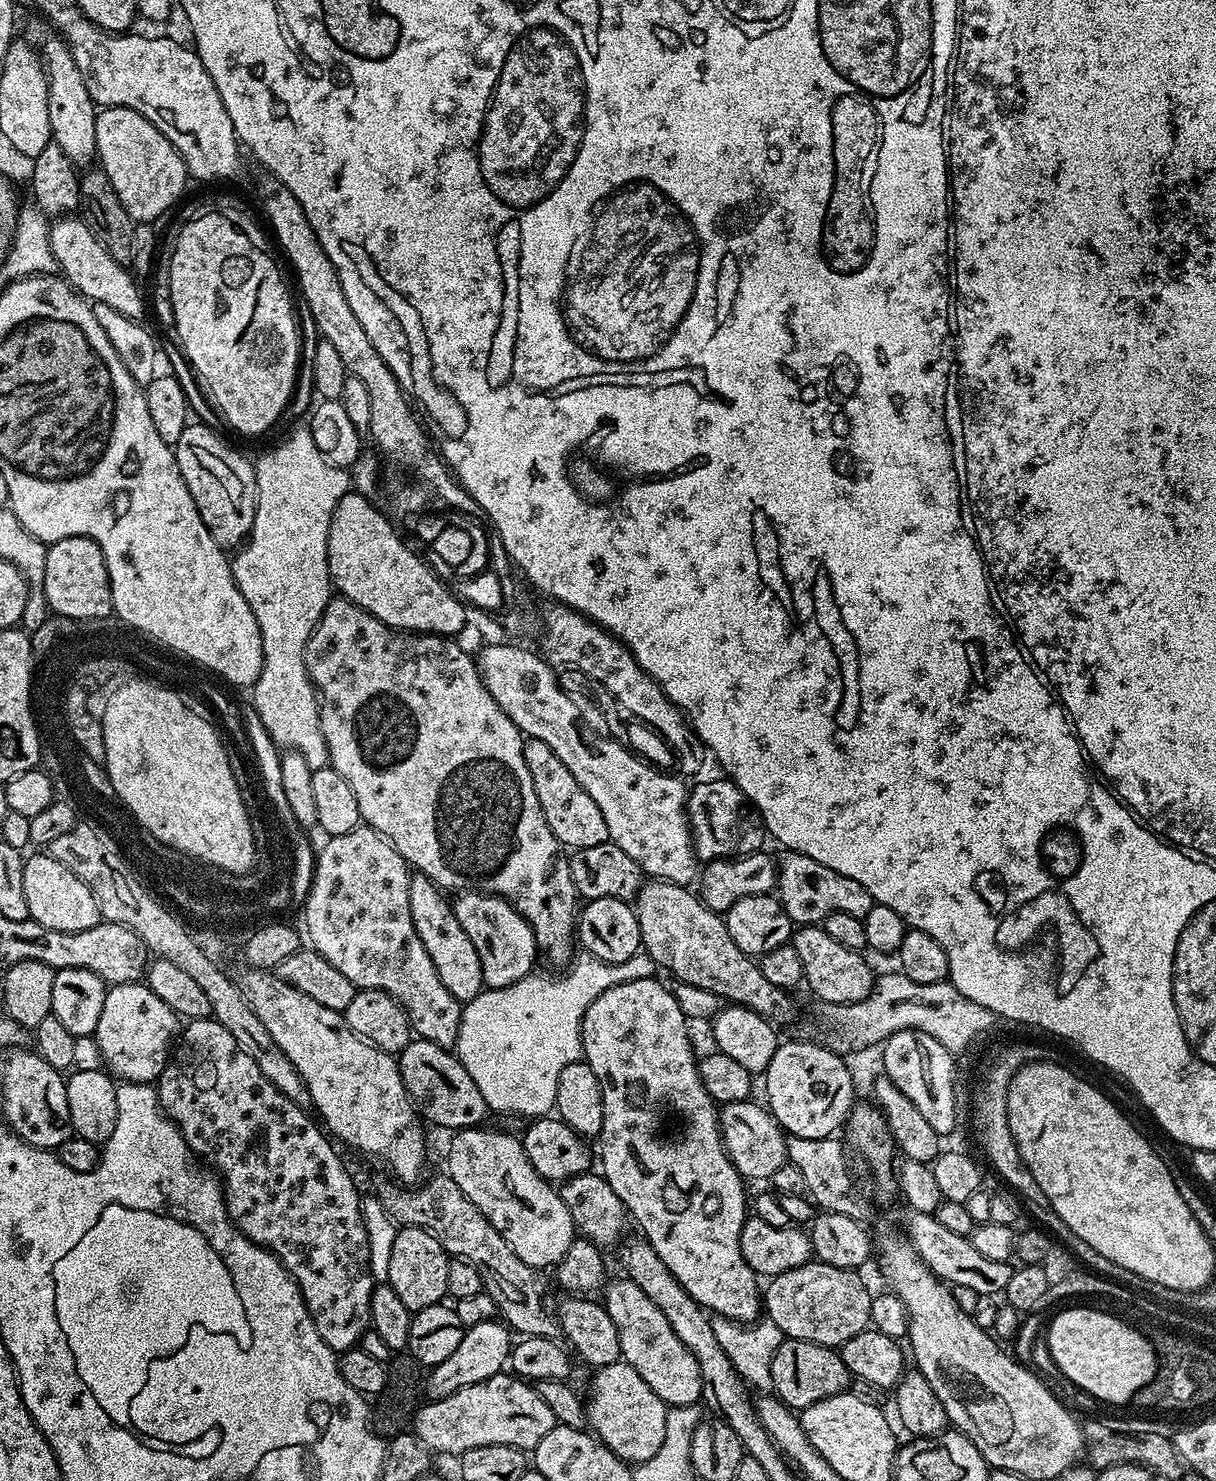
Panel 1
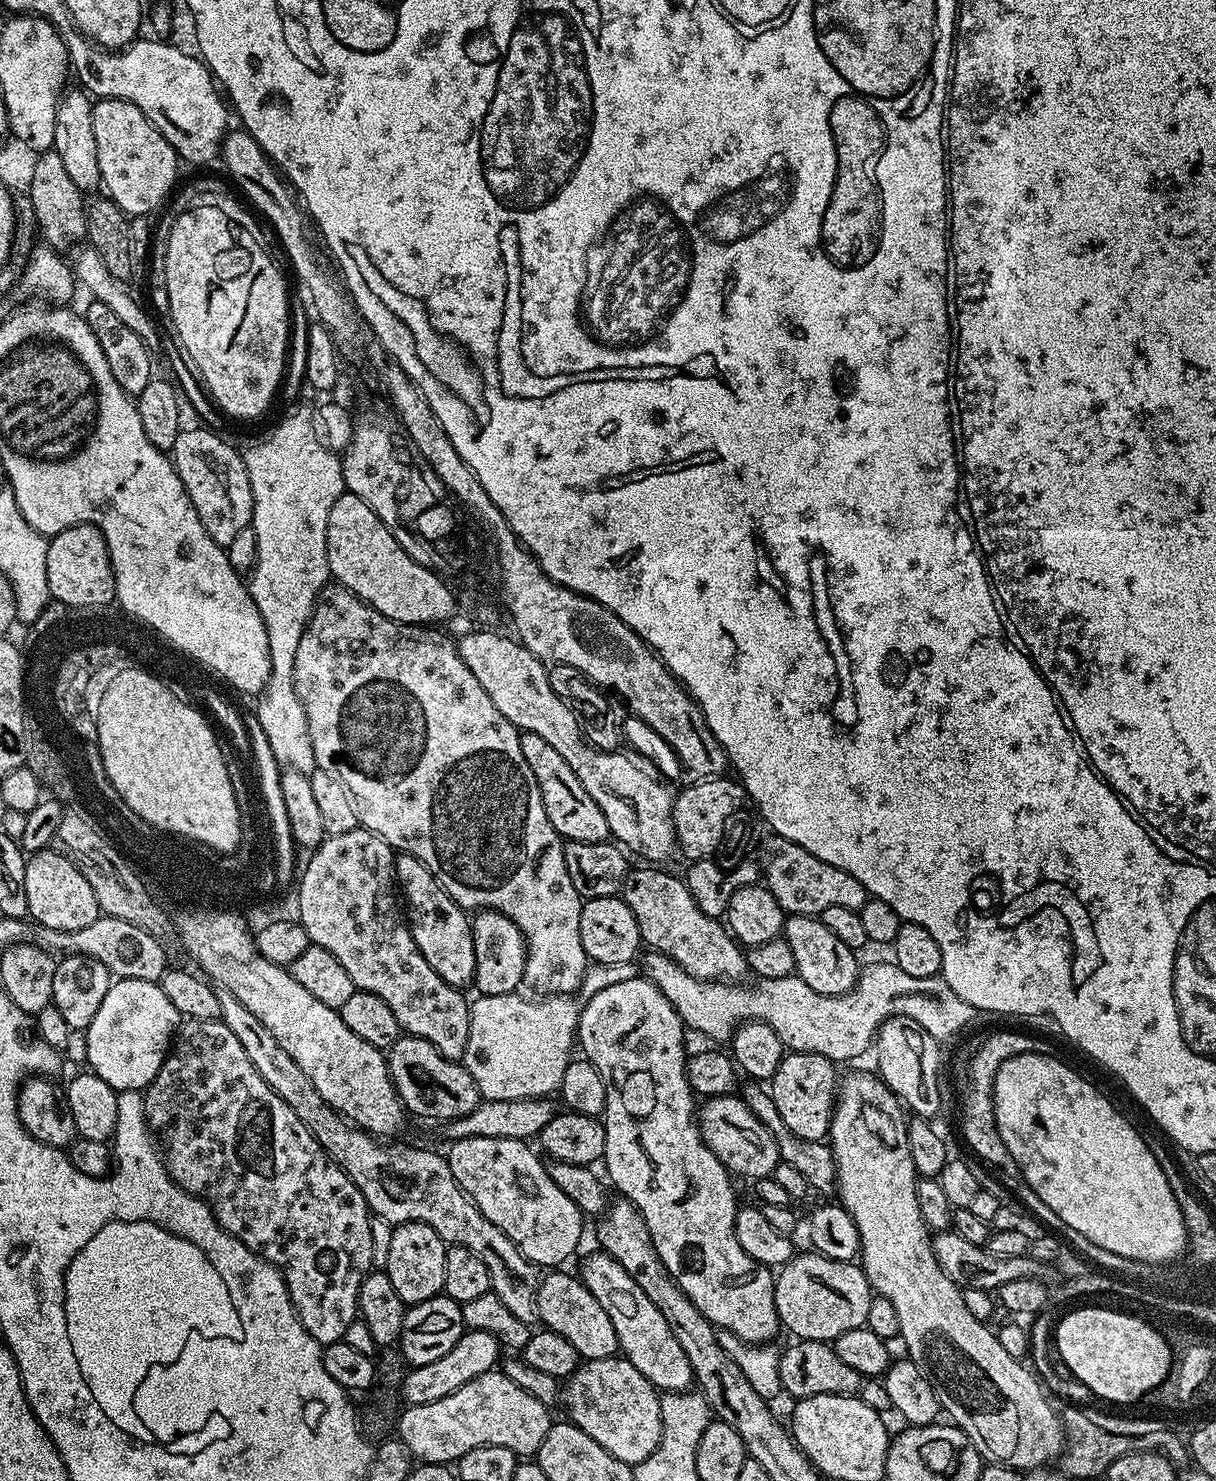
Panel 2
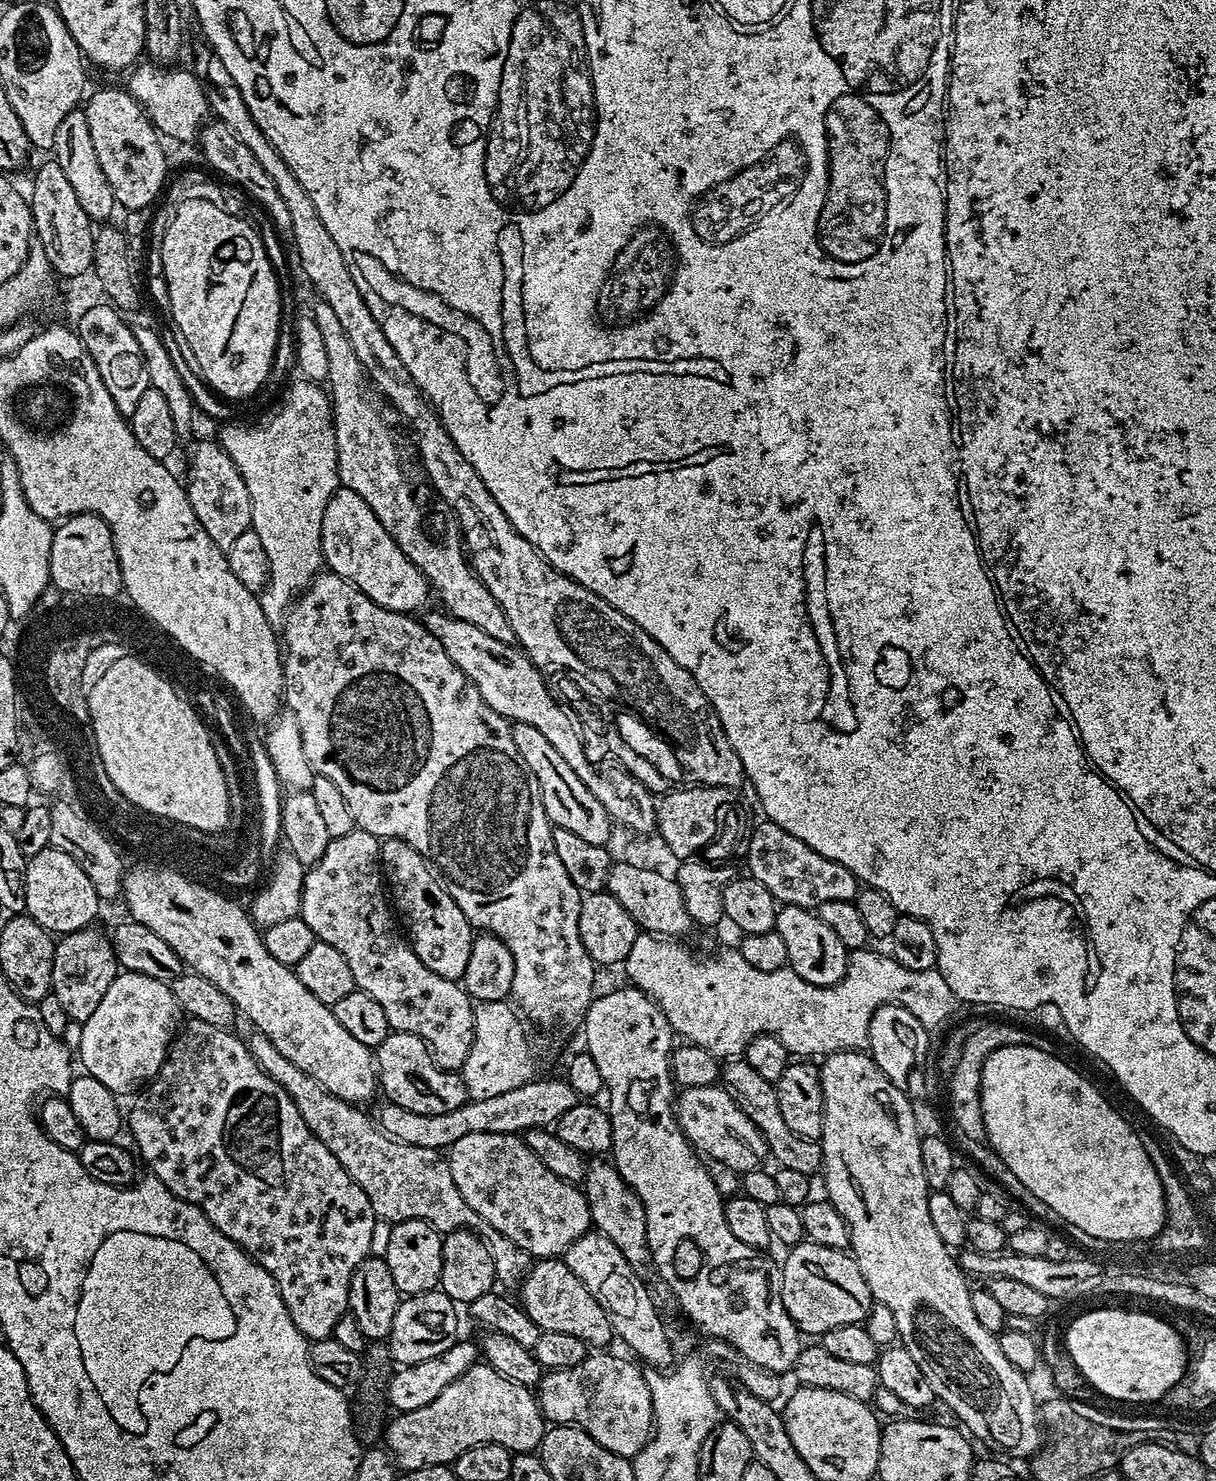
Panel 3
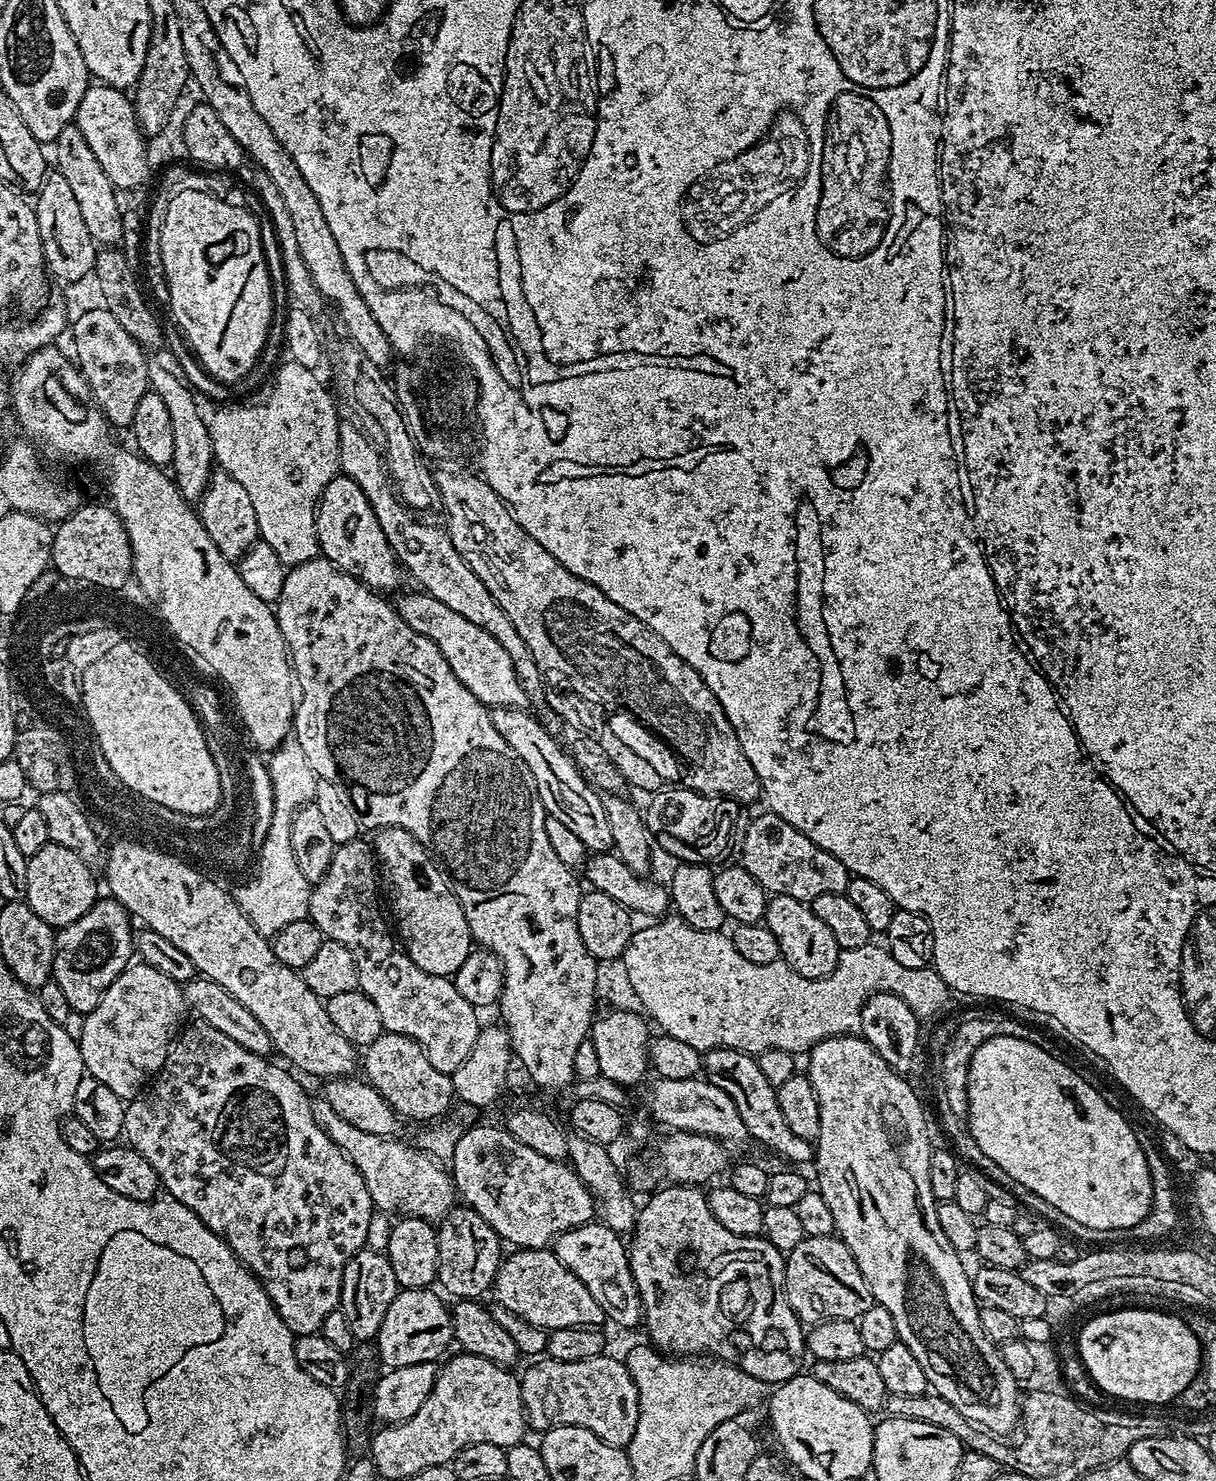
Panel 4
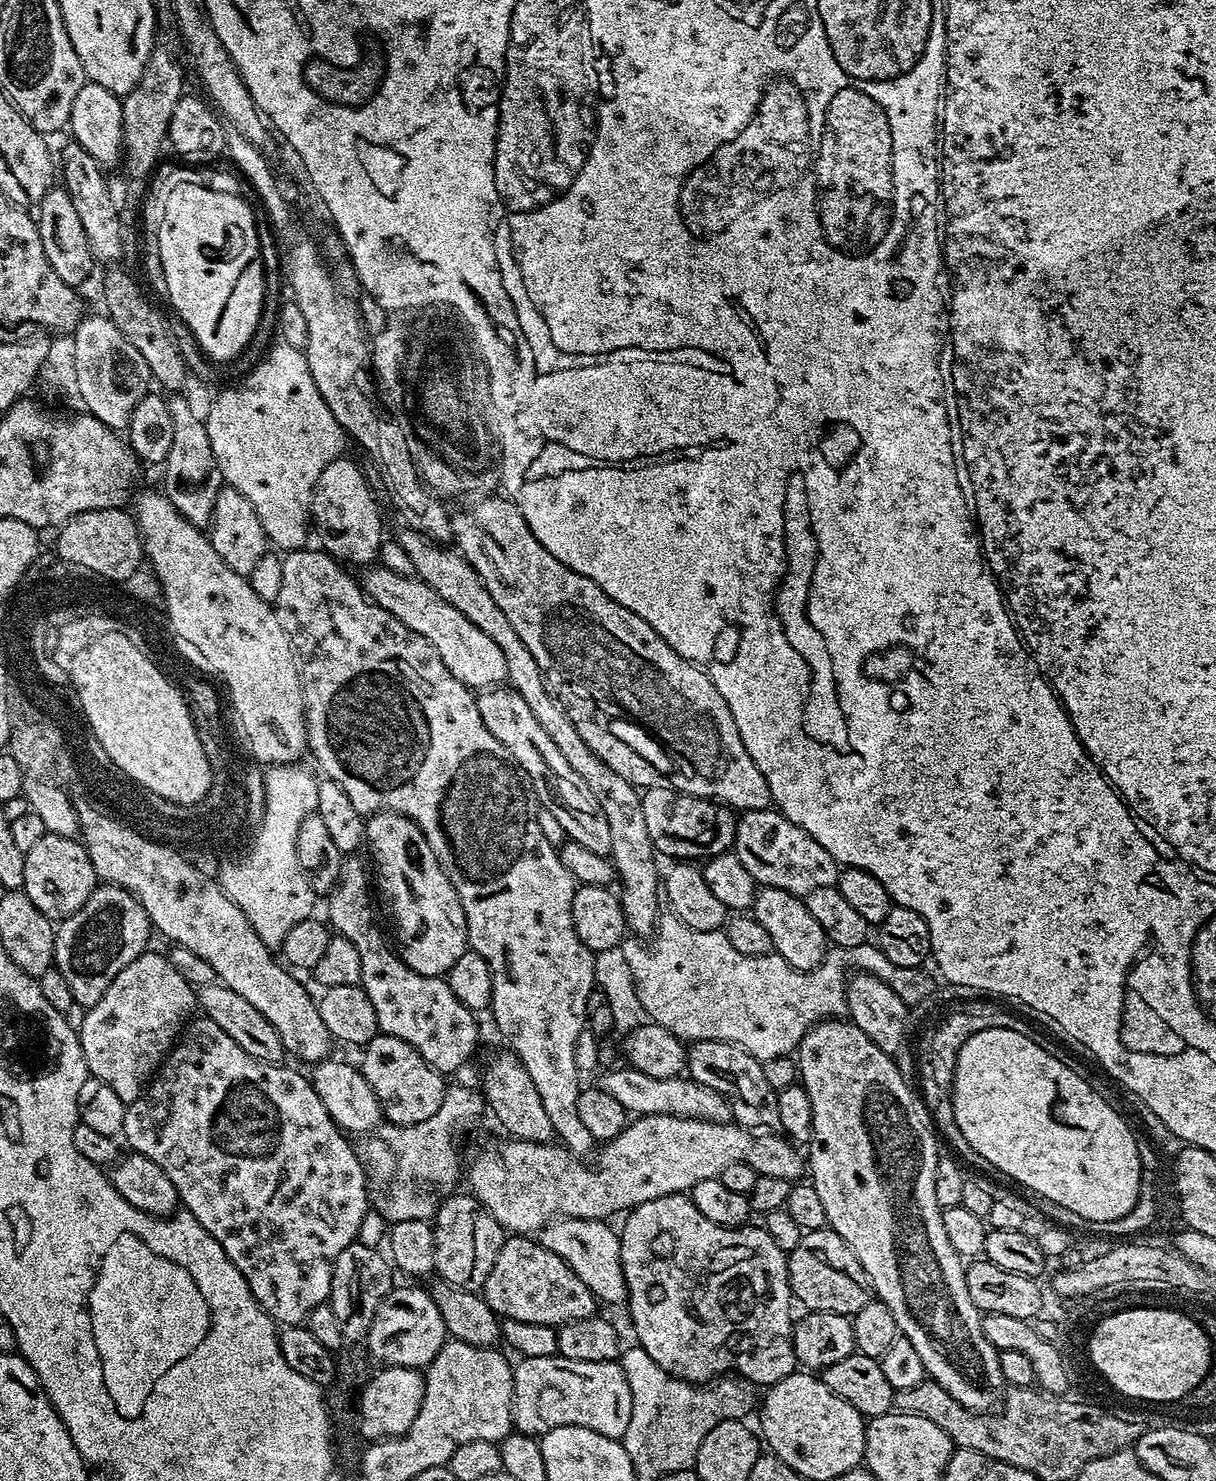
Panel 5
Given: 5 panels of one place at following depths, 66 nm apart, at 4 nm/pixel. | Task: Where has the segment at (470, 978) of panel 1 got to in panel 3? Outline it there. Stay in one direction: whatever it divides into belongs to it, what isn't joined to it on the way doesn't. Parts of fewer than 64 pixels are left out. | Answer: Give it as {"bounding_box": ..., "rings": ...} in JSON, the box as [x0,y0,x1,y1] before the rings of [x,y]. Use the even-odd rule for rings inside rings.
{"bounding_box":[380,840,474,981],"rings":[[[384,840],[380,845],[380,863],[390,889],[391,903],[402,917],[414,954],[418,954],[418,958],[422,958],[422,963],[434,970],[434,974],[459,981],[466,970],[466,962],[470,962],[474,939],[474,929],[468,923],[466,914],[462,914],[441,877],[424,856],[414,850],[414,846],[401,840]]]}

